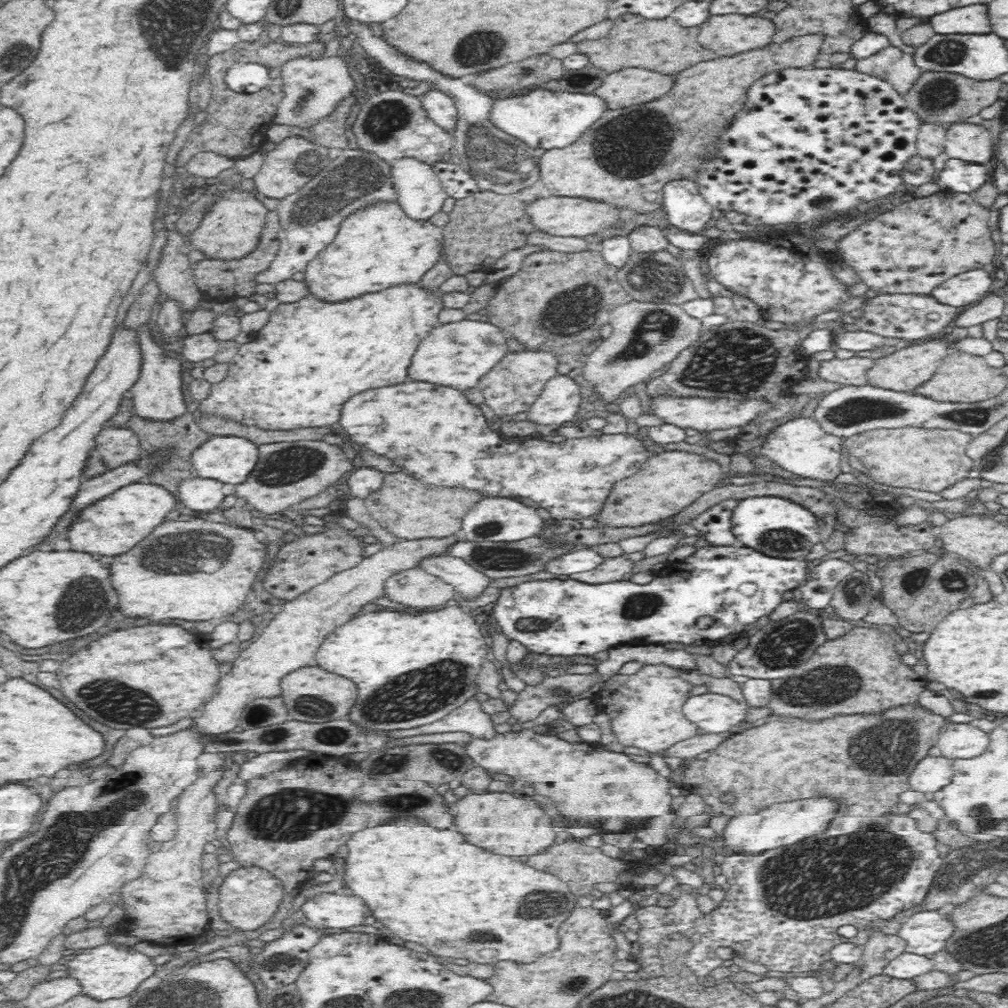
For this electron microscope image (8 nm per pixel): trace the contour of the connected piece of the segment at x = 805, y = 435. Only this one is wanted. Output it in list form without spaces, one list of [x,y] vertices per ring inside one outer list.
[[[812,416],[792,419],[770,434],[759,439],[756,444],[762,456],[768,458],[785,471],[803,477],[823,481],[834,481],[842,473],[840,470],[840,457],[842,438],[833,436],[822,429],[822,426]]]

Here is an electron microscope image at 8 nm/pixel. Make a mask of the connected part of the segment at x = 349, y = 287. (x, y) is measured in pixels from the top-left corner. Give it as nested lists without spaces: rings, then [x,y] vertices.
[[[394,201],[368,204],[342,218],[334,240],[304,268],[304,281],[313,296],[327,302],[343,302],[398,282],[418,282],[442,257],[442,227],[410,218]]]

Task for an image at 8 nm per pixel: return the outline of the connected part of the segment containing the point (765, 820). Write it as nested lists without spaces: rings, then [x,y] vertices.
[[[808,798],[798,802],[782,802],[771,804],[759,813],[744,816],[732,816],[723,830],[722,850],[729,852],[743,852],[744,854],[758,854],[765,850],[790,846],[806,840],[810,834],[822,834],[828,828],[828,822],[836,818],[838,802],[830,798]]]

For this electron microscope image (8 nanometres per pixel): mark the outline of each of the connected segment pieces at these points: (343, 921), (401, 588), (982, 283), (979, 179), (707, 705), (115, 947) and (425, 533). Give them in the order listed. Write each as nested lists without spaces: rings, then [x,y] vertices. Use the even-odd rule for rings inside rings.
[[[316,894],[302,906],[311,926],[318,928],[352,928],[362,926],[367,917],[366,904],[356,896]]]
[[[412,566],[390,576],[383,593],[386,598],[403,606],[428,609],[451,603],[455,590],[441,578]]]
[[[978,268],[945,280],[933,290],[932,296],[948,306],[962,307],[974,304],[990,292],[992,277]]]
[[[948,159],[937,173],[936,182],[944,191],[968,194],[978,190],[988,180],[987,165]]]
[[[713,693],[691,696],[683,706],[683,714],[704,732],[728,732],[746,718],[746,704],[728,696]]]
[[[102,944],[97,948],[77,952],[68,962],[67,970],[70,977],[80,981],[84,994],[98,1000],[134,996],[143,980],[157,974],[157,966],[152,963],[152,958],[134,950],[134,946],[120,944]]]
[[[399,471],[385,474],[382,488],[365,498],[365,506],[371,518],[398,540],[440,539],[460,534],[464,514],[482,497],[481,494],[466,494],[466,490],[430,490],[430,486],[418,486],[414,477]]]

